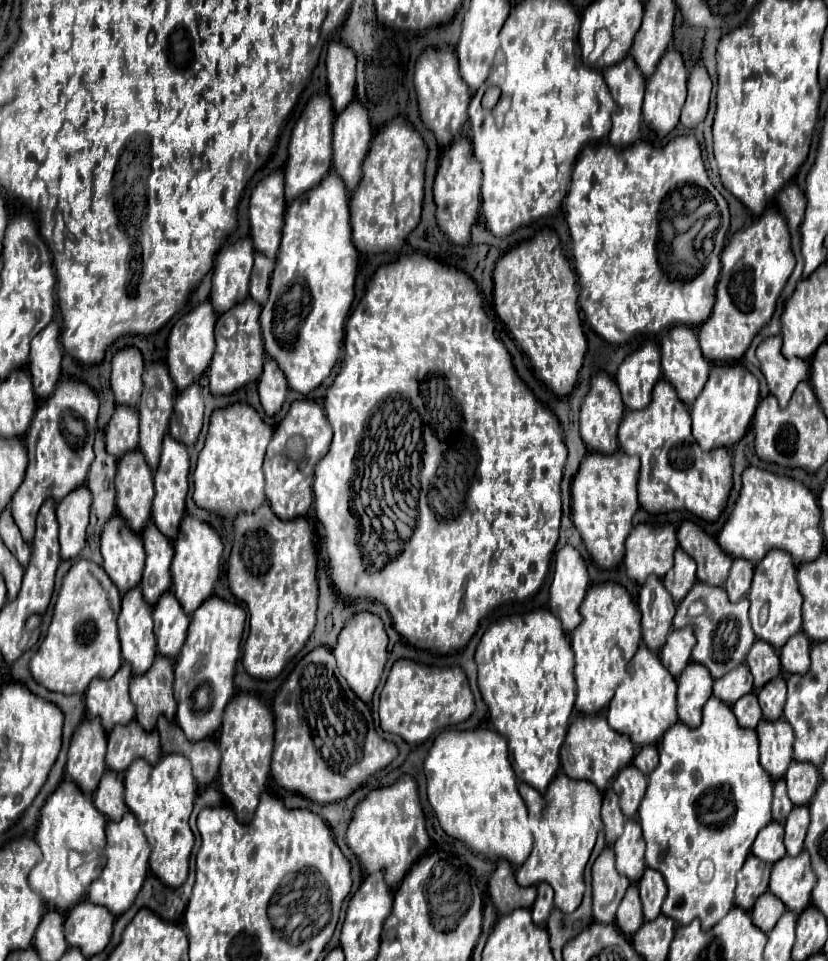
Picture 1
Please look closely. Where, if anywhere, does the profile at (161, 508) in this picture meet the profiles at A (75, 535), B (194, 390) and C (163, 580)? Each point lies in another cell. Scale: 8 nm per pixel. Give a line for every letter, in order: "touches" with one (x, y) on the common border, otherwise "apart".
A: apart
B: touches (177, 440)
C: touches (160, 531)

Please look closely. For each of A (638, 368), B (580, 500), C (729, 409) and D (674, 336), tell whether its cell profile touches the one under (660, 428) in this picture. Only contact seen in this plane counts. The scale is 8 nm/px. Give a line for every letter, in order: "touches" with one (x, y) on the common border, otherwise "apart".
A: touches (650, 397)
B: touches (638, 471)
C: touches (696, 441)
D: touches (676, 391)

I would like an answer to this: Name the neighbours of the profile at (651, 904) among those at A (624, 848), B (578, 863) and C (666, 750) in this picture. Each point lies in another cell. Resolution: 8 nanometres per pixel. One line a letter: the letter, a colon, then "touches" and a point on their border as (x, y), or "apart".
A: touches (641, 874)
B: apart
C: touches (663, 881)

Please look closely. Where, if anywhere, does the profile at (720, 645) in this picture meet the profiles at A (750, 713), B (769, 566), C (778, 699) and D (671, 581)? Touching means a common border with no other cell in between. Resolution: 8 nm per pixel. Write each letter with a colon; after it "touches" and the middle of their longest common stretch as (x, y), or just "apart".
A: apart
B: touches (749, 618)
C: apart
D: touches (687, 593)

